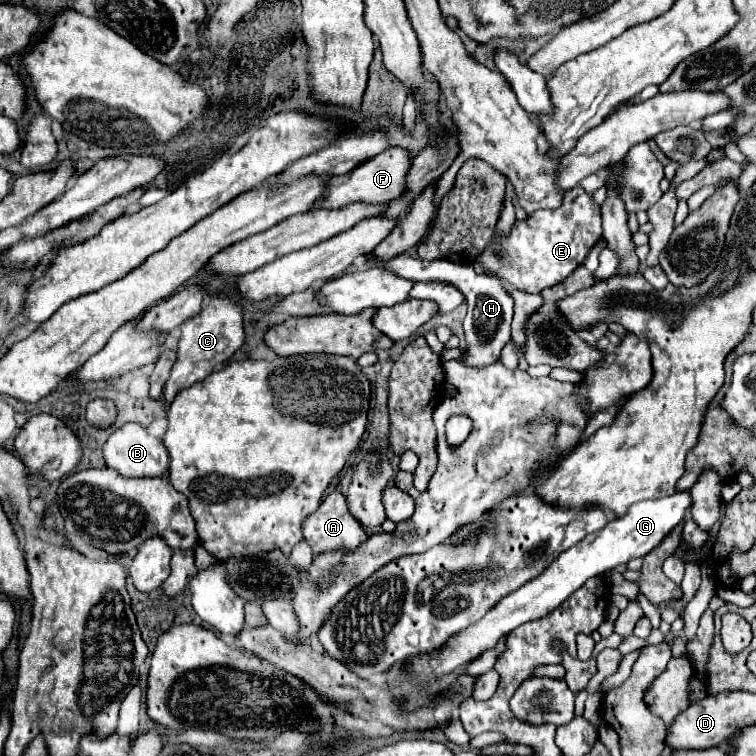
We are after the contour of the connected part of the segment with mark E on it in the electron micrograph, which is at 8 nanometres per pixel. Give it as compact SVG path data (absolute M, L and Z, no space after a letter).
M582 186L568 190L562 198L562 206L554 210L536 210L528 220L516 222L512 234L504 240L492 238L486 250L476 258L500 278L512 282L518 290L538 294L540 290L560 284L570 272L584 264L590 248L602 236L600 206L584 192Z

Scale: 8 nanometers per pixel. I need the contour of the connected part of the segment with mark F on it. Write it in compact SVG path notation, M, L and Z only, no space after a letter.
M388 148L380 152L378 156L364 160L358 168L344 176L330 176L326 180L326 188L322 196L312 204L312 208L342 208L344 204L354 204L354 202L366 202L366 204L386 204L394 198L398 198L404 192L404 176L410 170L410 156L406 150L400 148Z

